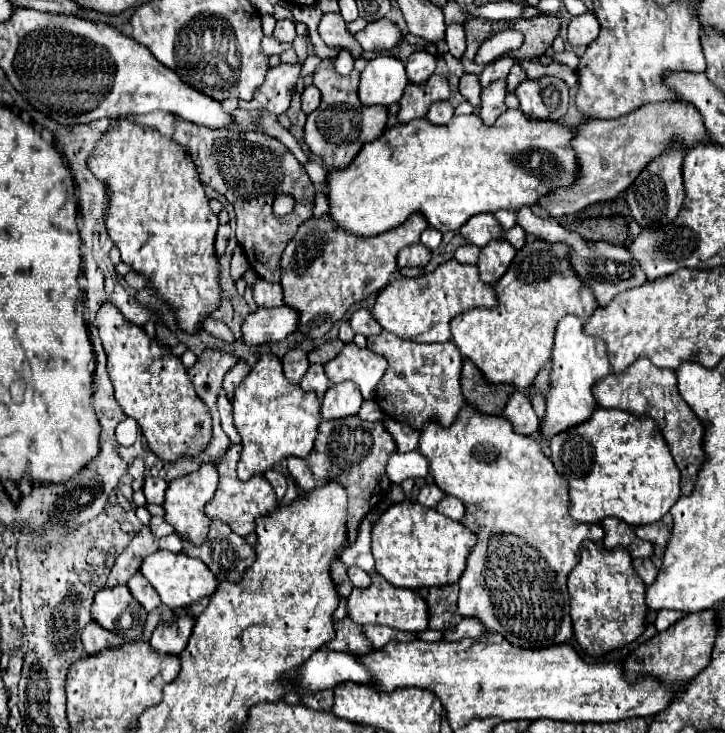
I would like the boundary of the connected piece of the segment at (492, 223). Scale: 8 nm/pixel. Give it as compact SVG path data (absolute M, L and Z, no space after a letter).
M476 214L476 218L470 218L460 230L458 234L474 246L486 246L490 240L496 240L502 236L502 228L496 222L496 218L492 214Z

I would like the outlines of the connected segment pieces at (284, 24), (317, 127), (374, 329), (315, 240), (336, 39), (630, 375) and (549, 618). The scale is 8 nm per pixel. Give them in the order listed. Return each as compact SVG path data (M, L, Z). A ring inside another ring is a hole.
M278 20L274 28L274 38L280 42L294 42L296 38L296 24L292 20Z
M332 68L316 70L314 86L320 90L322 102L312 114L308 114L308 120L304 126L304 142L314 154L322 156L328 170L338 168L338 166L348 166L364 144L382 136L388 112L384 106L362 106L360 104L358 72L352 72L350 76L340 76ZM352 120L354 120L354 126L352 126Z
M358 310L358 312L354 312L354 316L350 318L350 326L352 326L352 330L354 330L356 334L362 334L362 336L366 336L366 338L376 336L376 334L382 332L382 328L378 326L378 322L374 322L374 318L370 316L368 310Z
M326 214L318 220L312 218L304 222L282 254L280 284L284 290L284 304L300 314L296 334L306 340L324 338L348 308L366 300L370 294L380 292L398 268L398 252L404 246L418 244L422 230L428 228L420 214L408 218L404 226L388 230L388 234L376 238L356 238L332 226L336 224Z
M324 14L318 26L318 32L320 32L320 38L326 42L326 46L346 50L354 60L362 58L364 50L360 50L360 44L356 42L356 38L344 28L344 20L340 14Z
M638 358L622 374L610 372L606 378L596 382L594 398L596 398L596 404L602 408L620 408L634 416L652 418L658 424L674 460L682 472L682 494L690 494L694 490L696 474L704 462L704 450L702 450L704 430L702 430L702 422L694 416L694 412L688 408L688 404L678 394L674 370L656 368L648 358Z
M468 404L448 428L442 428L438 422L428 422L420 436L420 452L430 460L430 476L434 482L446 494L462 500L466 506L462 524L478 538L458 582L458 610L462 618L478 618L486 632L502 634L512 646L520 648L548 648L570 642L574 630L566 578L580 562L582 542L602 542L604 530L598 524L580 524L570 516L568 482L556 472L552 460L540 452L530 436L516 434L508 420L480 414Z

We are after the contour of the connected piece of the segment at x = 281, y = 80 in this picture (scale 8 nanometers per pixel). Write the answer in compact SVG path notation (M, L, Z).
M280 64L276 68L270 68L266 74L266 80L260 88L256 88L254 98L250 102L240 102L240 108L244 110L268 110L274 114L282 114L290 108L290 100L296 88L300 76L300 64Z

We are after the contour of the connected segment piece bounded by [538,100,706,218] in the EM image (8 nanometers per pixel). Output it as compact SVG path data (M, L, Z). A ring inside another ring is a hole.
M682 100L644 104L634 112L614 120L600 120L600 118L584 120L574 130L576 134L572 150L576 154L578 176L572 186L554 190L552 194L546 194L538 202L538 206L552 218L576 214L594 202L614 200L634 182L634 178L642 172L642 168L664 150L662 142L676 138L678 142L684 142L688 148L692 148L706 140L702 116L698 114L696 108L692 108L692 104Z

